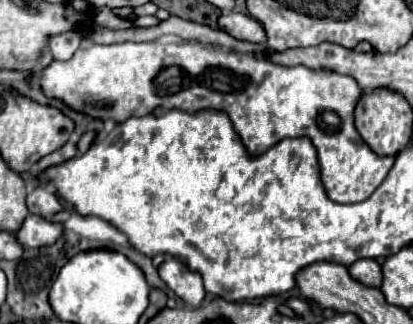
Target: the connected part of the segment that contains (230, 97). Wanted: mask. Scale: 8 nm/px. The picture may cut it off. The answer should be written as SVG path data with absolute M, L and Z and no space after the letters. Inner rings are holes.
M123 42L123 44L91 44L79 48L75 56L67 62L51 62L51 66L43 68L33 76L43 88L47 96L61 98L77 112L85 112L93 118L113 118L115 122L125 122L131 116L143 116L153 112L157 106L165 110L179 108L185 112L197 112L205 108L225 110L247 146L249 154L257 156L269 150L283 138L307 136L313 140L319 164L321 164L321 180L327 190L327 196L341 204L363 202L367 200L375 188L383 182L389 168L395 162L395 156L377 156L367 142L359 136L353 124L353 110L361 96L361 88L349 76L341 76L329 70L311 70L307 66L277 66L263 58L255 58L253 54L237 54L223 48L205 48L201 44L159 44L159 42ZM171 68L171 74L165 70Z

